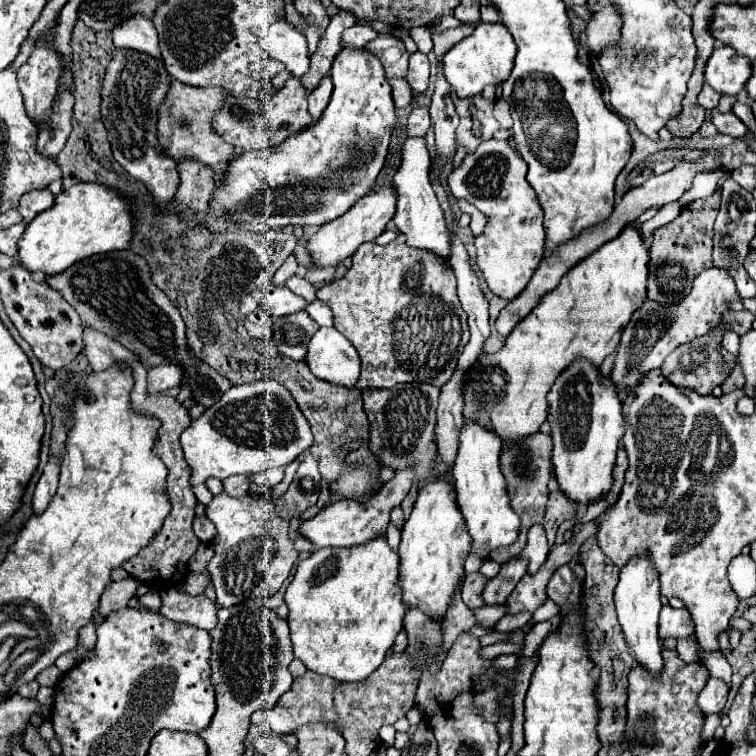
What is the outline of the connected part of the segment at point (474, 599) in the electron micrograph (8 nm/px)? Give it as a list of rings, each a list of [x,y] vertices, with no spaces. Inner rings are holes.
[[[468,573],[464,583],[462,583],[462,601],[470,607],[470,609],[478,609],[482,607],[482,591],[486,587],[488,579],[482,573]]]

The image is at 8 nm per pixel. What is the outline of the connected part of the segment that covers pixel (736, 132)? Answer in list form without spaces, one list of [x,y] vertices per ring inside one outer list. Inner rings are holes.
[[[712,111],[712,123],[716,125],[716,129],[720,131],[720,133],[728,133],[728,135],[732,135],[732,137],[736,137],[736,139],[740,139],[740,137],[744,137],[746,133],[748,133],[748,127],[730,111],[730,113],[720,113],[720,111]]]

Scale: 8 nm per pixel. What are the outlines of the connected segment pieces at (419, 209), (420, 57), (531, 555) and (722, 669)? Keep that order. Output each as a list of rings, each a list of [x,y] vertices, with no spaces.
[[[408,137],[402,149],[402,163],[394,175],[394,187],[398,193],[398,207],[394,215],[394,223],[400,233],[406,235],[406,243],[416,249],[426,249],[446,263],[450,263],[452,255],[452,243],[450,243],[450,231],[446,227],[444,211],[434,195],[434,189],[428,181],[428,169],[430,169],[430,153],[426,149],[424,139]]]
[[[420,51],[412,53],[410,55],[410,69],[408,69],[408,75],[406,75],[406,81],[410,83],[412,91],[416,95],[424,93],[426,87],[428,87],[428,77],[430,77],[430,63],[428,63],[428,57]]]
[[[534,525],[528,531],[528,543],[526,543],[524,551],[520,553],[520,557],[528,557],[528,561],[530,561],[530,567],[528,567],[530,575],[534,575],[540,569],[540,565],[546,561],[548,553],[550,553],[550,545],[546,541],[542,525]]]
[[[712,651],[712,653],[698,653],[702,657],[702,663],[710,669],[710,675],[712,677],[718,677],[722,681],[726,681],[726,685],[730,687],[732,681],[732,667],[728,665],[728,661],[724,659],[724,655],[720,651]]]

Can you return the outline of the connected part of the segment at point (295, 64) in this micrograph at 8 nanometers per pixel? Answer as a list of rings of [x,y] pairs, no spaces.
[[[286,19],[276,21],[266,29],[266,35],[262,37],[262,49],[270,57],[282,61],[298,79],[302,79],[310,67],[306,37],[298,33]]]

